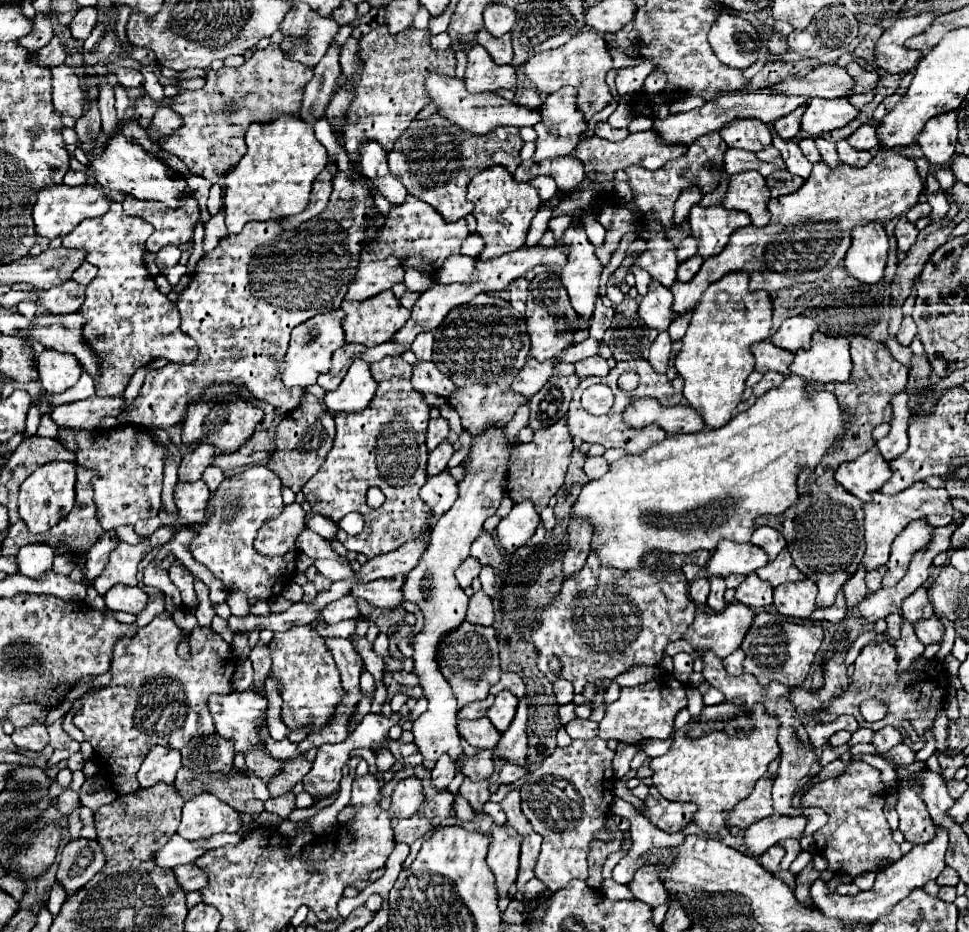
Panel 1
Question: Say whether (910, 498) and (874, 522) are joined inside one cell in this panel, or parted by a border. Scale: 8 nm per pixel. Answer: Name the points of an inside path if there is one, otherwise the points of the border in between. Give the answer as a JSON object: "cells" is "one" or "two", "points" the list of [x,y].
{"cells":"one","points":[[890,508]]}

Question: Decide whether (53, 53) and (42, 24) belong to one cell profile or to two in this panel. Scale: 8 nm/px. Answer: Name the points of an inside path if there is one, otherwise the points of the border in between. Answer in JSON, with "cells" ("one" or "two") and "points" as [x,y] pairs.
{"cells":"two","points":[[32,54],[35,54],[38,50],[40,50],[40,48],[47,46],[55,34]]}

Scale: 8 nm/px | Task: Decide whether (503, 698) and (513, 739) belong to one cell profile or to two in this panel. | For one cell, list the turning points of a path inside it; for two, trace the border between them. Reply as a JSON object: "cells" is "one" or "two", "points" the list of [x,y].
{"cells":"two","points":[[501,733],[506,733],[506,730],[509,730],[510,724],[512,724],[514,718],[516,717],[519,701]]}

